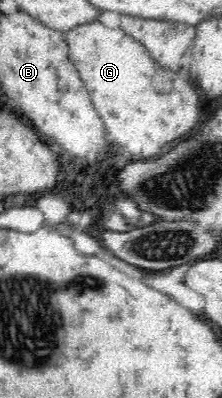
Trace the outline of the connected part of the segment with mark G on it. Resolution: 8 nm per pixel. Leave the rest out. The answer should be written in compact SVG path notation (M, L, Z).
M97 20L77 25L64 32L64 36L69 46L69 58L77 68L79 77L91 96L93 106L105 121L109 137L117 141L121 147L125 147L129 153L145 159L159 157L171 147L171 143L175 145L177 141L189 137L195 129L203 125L206 119L203 119L205 115L201 109L199 95L187 83L187 78L183 79L183 76L155 61L141 42L127 35L120 27L112 29Z

